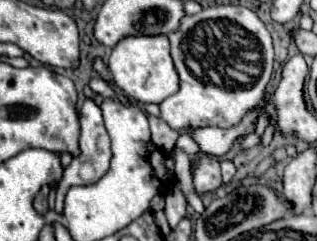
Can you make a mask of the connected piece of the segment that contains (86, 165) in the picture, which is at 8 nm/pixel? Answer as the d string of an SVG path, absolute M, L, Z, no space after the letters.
M85 100L79 114L79 122L81 122L81 136L79 136L81 154L73 158L71 164L65 168L59 188L93 184L109 170L111 140L103 126L101 108L93 100Z

